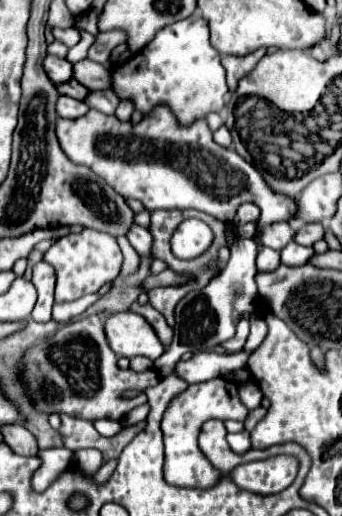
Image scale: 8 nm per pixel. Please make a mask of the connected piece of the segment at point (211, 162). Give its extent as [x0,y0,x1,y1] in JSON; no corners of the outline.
[57,111,295,228]

